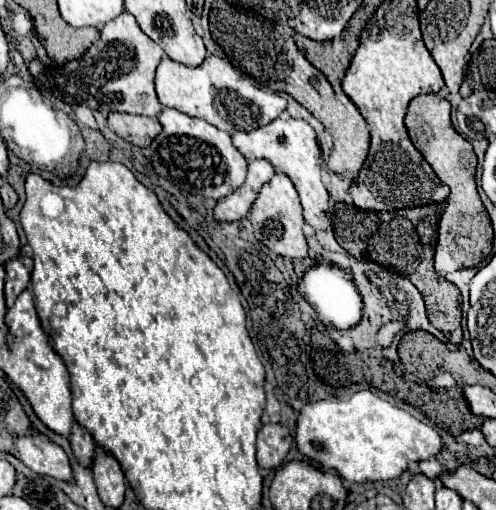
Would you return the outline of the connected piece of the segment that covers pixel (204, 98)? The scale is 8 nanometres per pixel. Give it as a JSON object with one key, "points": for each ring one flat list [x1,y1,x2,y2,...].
{"points":[[164,56,156,70,156,92,162,106,176,108,188,116,208,120,228,134,234,134,238,130,250,132,266,126,276,120,286,108,286,98,254,86,228,60,216,56,206,56,206,60,196,68,184,66]]}

